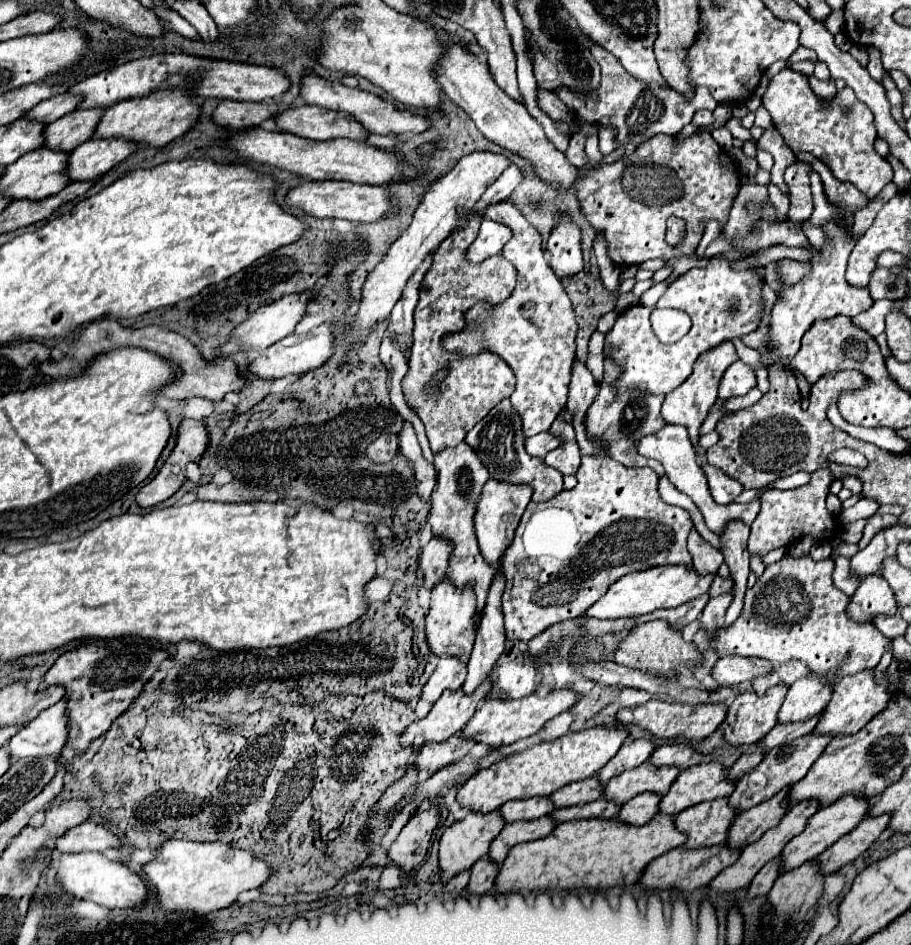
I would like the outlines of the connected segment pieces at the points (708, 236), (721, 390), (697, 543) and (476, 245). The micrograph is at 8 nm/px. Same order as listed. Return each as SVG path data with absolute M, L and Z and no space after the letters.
M710 219L708 221L708 224L706 225L705 228L704 235L696 249L698 258L701 259L703 257L708 245L712 242L713 239L715 239L721 233L723 229L724 229L724 225L719 224L717 220Z
M736 361L732 367L724 371L718 387L718 397L728 399L728 397L746 395L752 387L756 387L756 371L750 365Z
M690 531L690 535L688 535L688 551L692 555L692 563L698 573L716 575L720 563L724 561L722 553L718 549L714 549L710 543L706 543L696 531L694 533Z
M482 219L478 237L466 251L466 259L470 263L482 263L484 259L498 255L510 237L512 231L506 225L500 225L490 219Z

